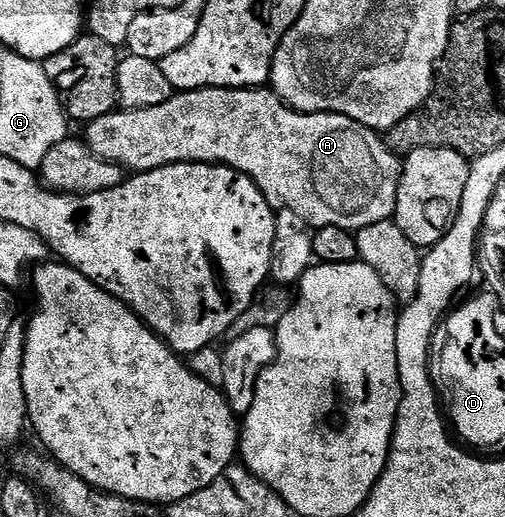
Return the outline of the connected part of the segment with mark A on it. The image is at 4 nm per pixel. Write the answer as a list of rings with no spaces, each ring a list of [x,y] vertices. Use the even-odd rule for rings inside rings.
[[[248,88],[246,90],[188,90],[176,93],[165,104],[157,104],[157,108],[141,108],[140,110],[124,110],[116,108],[111,113],[101,116],[97,120],[86,123],[85,141],[87,146],[97,156],[109,160],[113,164],[123,167],[127,172],[142,172],[144,170],[156,170],[169,164],[178,162],[214,162],[216,166],[228,166],[245,176],[249,176],[261,188],[265,200],[271,209],[278,212],[288,210],[297,212],[308,227],[340,226],[352,232],[358,232],[369,224],[378,222],[390,222],[394,219],[397,208],[397,188],[401,173],[401,158],[394,150],[390,150],[386,141],[376,131],[370,130],[365,124],[357,120],[349,120],[349,116],[340,114],[302,114],[299,110],[293,110],[285,102],[280,102],[279,97],[267,88]]]

